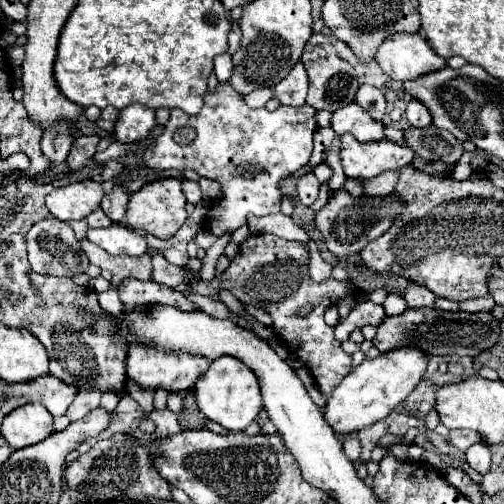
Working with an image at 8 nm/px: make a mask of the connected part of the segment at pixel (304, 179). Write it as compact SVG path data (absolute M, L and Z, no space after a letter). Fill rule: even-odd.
M307 172L303 174L299 180L297 180L297 198L301 204L305 206L311 206L315 200L317 200L317 194L319 194L319 180L315 178L313 172Z

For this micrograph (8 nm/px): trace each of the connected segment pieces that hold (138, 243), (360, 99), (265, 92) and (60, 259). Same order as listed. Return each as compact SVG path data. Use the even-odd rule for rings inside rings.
M115 224L109 228L97 228L97 230L89 230L87 232L87 240L91 240L93 244L97 244L99 248L103 248L109 254L127 254L127 256L141 256L149 250L147 240L143 234Z
M361 84L361 88L357 90L357 96L355 96L355 102L371 114L373 120L381 120L385 116L385 108L387 108L387 102L385 102L385 96L379 88L375 86L369 86L369 84Z
M267 86L267 88L259 88L259 90L253 90L251 94L245 96L245 102L251 106L251 108L263 108L265 102L273 96L273 90Z
M57 218L39 220L31 226L27 232L27 252L29 252L29 264L37 274L47 276L67 276L73 278L75 274L83 274L89 266L89 260L85 258L83 250L79 248L79 240L75 238L73 228L67 222L61 222Z

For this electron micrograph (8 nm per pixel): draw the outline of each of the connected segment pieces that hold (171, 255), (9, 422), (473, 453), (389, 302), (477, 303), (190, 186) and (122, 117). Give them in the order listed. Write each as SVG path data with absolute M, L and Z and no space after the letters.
M179 242L179 244L175 244L175 246L169 246L167 250L163 250L163 256L171 262L171 264L175 264L175 266L185 266L187 264L187 260L189 260L189 256L187 256L187 244L185 242Z
M25 404L13 410L1 426L1 436L19 450L37 444L53 434L53 416L41 404Z
M473 444L471 448L467 448L465 458L467 458L469 466L473 470L477 470L479 474L485 474L491 466L491 450L485 444Z
M389 294L383 306L385 306L385 312L387 312L389 316L403 314L403 312L405 312L405 308L409 308L409 306L407 306L407 302L403 300L403 296L399 296L399 294Z
M481 296L481 298L473 298L473 300L463 300L461 308L465 312L483 312L483 310L491 310L495 306L491 296Z
M183 180L181 188L183 188L183 194L185 194L185 198L187 198L189 204L199 204L201 202L201 190L199 190L199 184L197 182Z
M131 104L119 112L113 134L119 142L137 142L153 130L153 124L157 124L155 110L141 104Z

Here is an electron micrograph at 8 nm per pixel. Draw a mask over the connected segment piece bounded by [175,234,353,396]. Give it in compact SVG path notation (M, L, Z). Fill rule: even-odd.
M251 234L245 242L239 244L239 252L231 258L229 268L215 276L207 284L179 284L175 290L183 294L203 294L203 296L215 296L221 290L229 290L233 296L237 296L239 302L251 304L255 308L263 308L273 318L273 330L279 338L285 340L293 356L303 360L313 374L321 394L331 396L333 388L351 372L351 356L343 352L341 342L335 340L333 328L325 324L323 314L329 308L329 304L335 304L347 294L349 284L337 282L333 278L317 284L309 278L307 270L309 252L301 242L289 242L275 234ZM305 304L313 304L313 312L305 318L295 316L295 312Z

